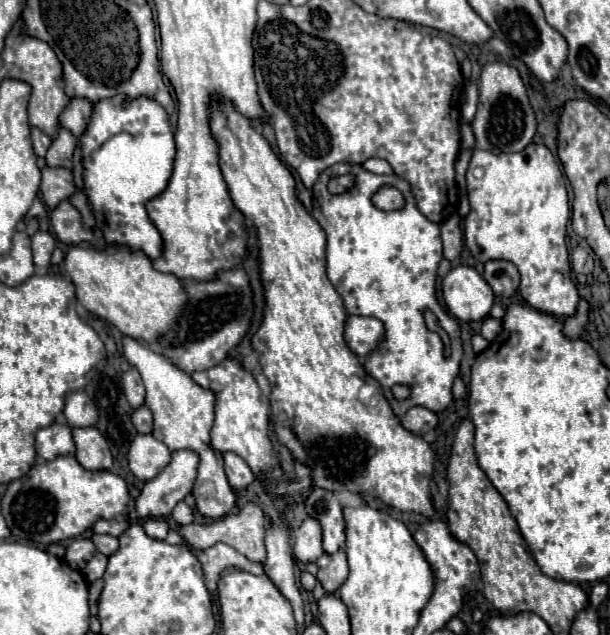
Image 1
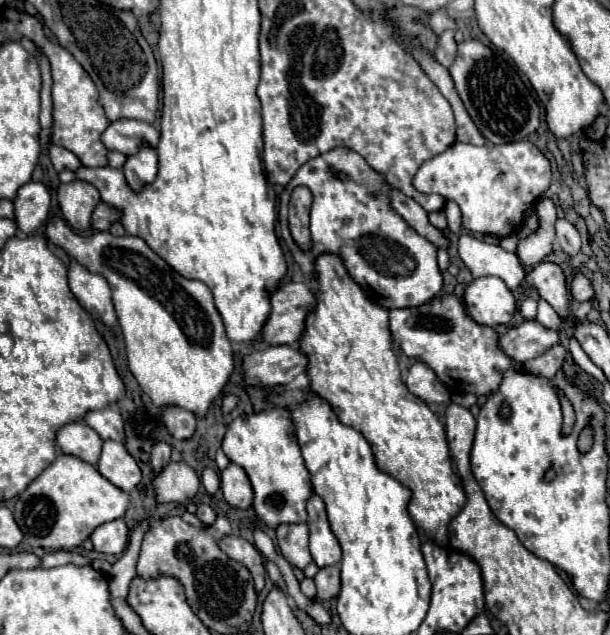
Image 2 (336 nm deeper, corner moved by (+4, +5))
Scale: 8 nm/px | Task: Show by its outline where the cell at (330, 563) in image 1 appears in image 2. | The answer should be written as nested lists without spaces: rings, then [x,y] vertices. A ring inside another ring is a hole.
[[[338,565],[322,567],[322,569],[316,573],[314,581],[316,581],[316,587],[318,587],[316,599],[328,601],[328,599],[336,597],[338,591],[340,591],[340,567],[338,567]]]

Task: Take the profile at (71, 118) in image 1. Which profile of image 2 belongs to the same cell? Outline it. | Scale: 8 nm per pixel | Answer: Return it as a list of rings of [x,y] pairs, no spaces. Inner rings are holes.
[[[120,119],[110,123],[110,127],[102,135],[102,143],[110,151],[120,151],[124,155],[134,155],[142,149],[142,145],[156,147],[160,141],[160,131],[142,121],[132,121],[132,119]]]

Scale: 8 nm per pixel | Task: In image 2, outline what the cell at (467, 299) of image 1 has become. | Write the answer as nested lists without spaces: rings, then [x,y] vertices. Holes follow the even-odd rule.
[[[498,277],[474,279],[466,287],[464,305],[476,323],[488,327],[508,325],[516,313],[516,299]]]

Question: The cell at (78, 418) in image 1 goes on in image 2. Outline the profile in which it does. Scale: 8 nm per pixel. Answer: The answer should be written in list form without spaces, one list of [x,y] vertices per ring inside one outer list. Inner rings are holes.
[[[98,409],[98,411],[90,411],[84,421],[102,437],[102,439],[112,439],[112,441],[124,441],[124,419],[120,415],[118,409]]]

